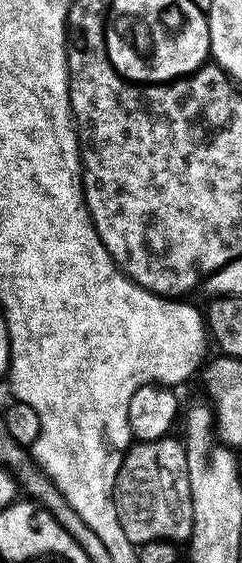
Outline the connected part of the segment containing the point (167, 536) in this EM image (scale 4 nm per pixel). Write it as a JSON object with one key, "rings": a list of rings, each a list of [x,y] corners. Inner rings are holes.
{"rings":[[[169,436],[129,446],[116,477],[112,499],[122,532],[126,532],[133,544],[162,541],[180,544],[191,539],[194,508],[183,441]]]}

